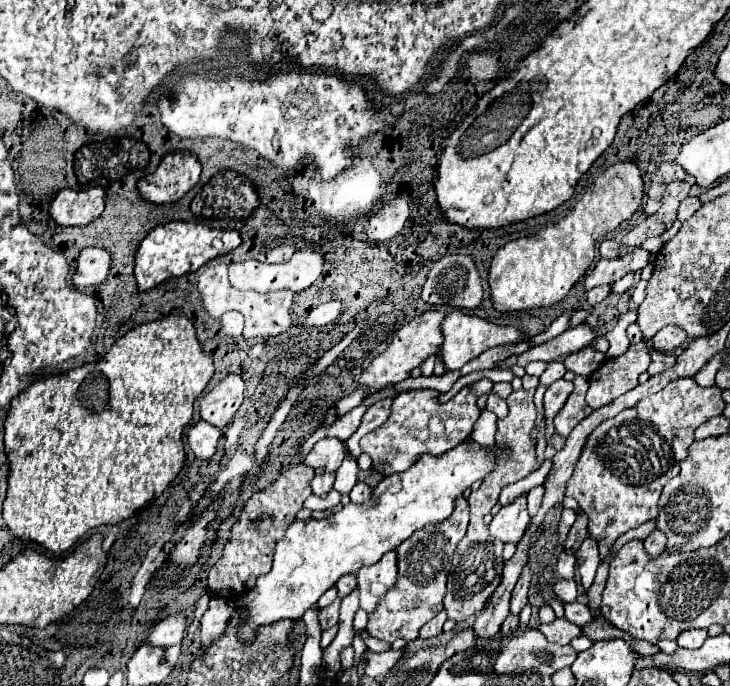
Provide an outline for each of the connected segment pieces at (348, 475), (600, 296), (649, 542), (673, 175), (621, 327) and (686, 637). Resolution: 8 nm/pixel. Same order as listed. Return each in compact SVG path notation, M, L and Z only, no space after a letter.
M346 457L340 465L340 469L336 471L336 481L334 481L334 489L338 493L350 493L352 485L356 483L356 473L358 473L358 463L356 459Z
M602 285L602 287L594 287L586 293L586 299L588 299L588 305L596 305L600 301L604 301L610 293L610 285Z
M656 527L656 529L644 539L644 549L646 549L646 553L648 553L650 557L656 557L656 555L660 555L660 553L664 551L664 547L666 547L666 535Z
M662 163L658 167L658 171L652 175L652 183L648 189L648 201L644 203L644 213L652 215L658 211L660 207L660 199L662 199L662 191L670 181L680 181L686 179L686 171L678 165L678 163Z
M628 311L628 313L624 313L624 315L618 319L616 327L606 335L606 339L610 341L610 349L606 351L606 357L618 357L618 355L622 355L622 353L628 351L630 339L628 339L628 335L626 335L626 329L628 329L628 325L632 325L634 321L636 321L636 311Z
M690 629L686 633L680 633L680 637L676 639L676 643L684 649L698 649L704 645L706 641L706 629Z

